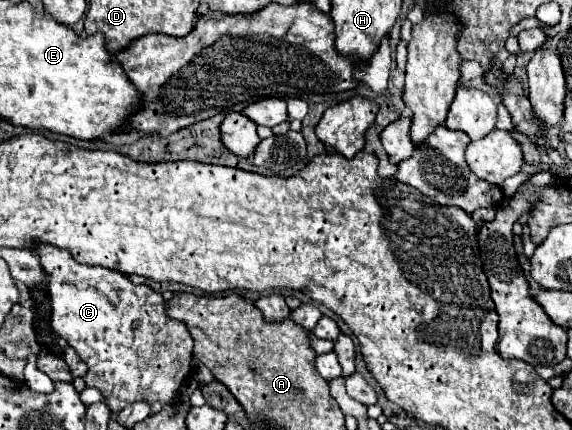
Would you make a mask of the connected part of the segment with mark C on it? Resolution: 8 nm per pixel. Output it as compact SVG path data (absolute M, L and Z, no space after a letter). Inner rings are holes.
M40 244L36 246L40 264L48 274L48 290L52 300L52 328L60 338L64 338L76 354L88 364L84 376L86 386L98 388L104 402L112 410L122 410L134 402L146 402L150 414L160 412L176 396L180 396L184 382L192 378L192 348L194 338L190 336L182 320L168 316L166 300L160 292L146 284L134 284L128 276L102 266L82 266L72 260L70 252L56 246Z

